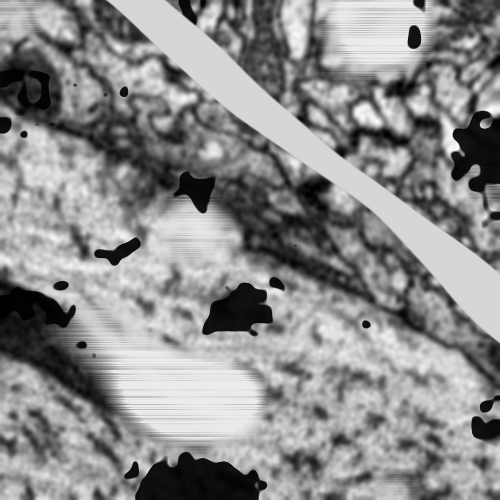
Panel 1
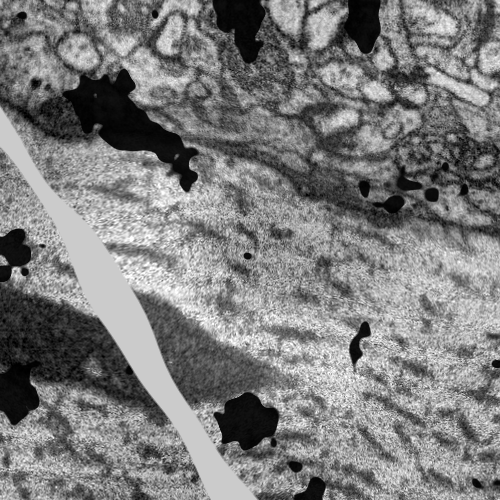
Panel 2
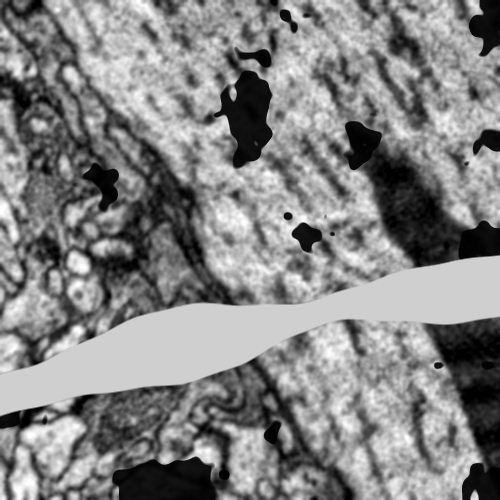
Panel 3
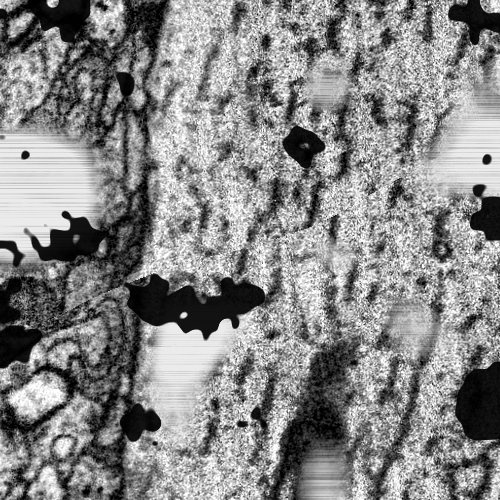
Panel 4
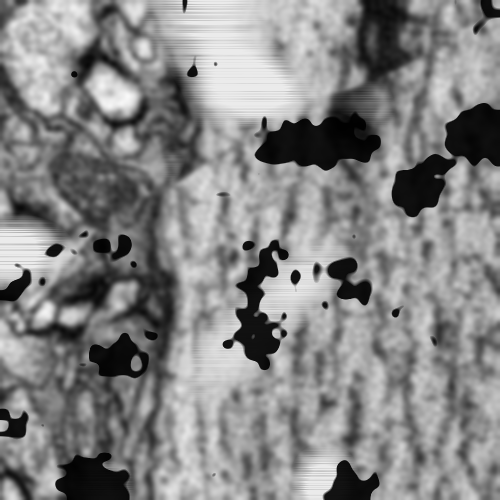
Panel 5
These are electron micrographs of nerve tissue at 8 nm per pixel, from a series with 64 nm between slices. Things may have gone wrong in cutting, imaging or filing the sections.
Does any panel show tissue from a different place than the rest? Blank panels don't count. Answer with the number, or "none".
none

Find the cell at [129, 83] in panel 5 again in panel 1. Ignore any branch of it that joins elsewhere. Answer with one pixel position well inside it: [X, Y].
[211, 16]

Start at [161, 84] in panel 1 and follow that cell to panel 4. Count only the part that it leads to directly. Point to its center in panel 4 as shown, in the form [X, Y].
[80, 417]

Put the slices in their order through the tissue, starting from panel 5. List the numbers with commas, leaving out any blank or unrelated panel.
5, 4, 3, 2, 1

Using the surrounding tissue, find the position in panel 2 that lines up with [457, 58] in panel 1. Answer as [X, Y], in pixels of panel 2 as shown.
[444, 43]

